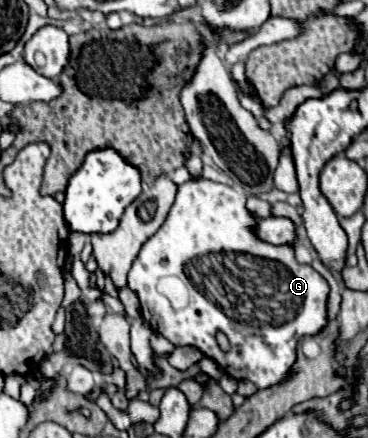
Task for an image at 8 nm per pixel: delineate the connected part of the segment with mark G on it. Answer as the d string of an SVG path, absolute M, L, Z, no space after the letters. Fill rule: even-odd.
M190 179L190 181L186 181L184 185L180 185L178 187L178 193L176 193L176 201L174 201L174 205L172 205L172 209L170 209L170 213L168 213L168 217L166 217L166 221L162 223L162 227L156 231L156 235L152 235L152 239L148 239L148 243L144 243L144 247L140 249L140 255L136 257L136 261L134 261L134 265L132 265L132 269L130 269L130 273L128 273L128 287L132 289L132 291L136 291L136 295L138 295L138 299L140 299L140 315L142 315L142 319L152 327L152 331L156 331L156 333L160 333L160 335L164 335L172 345L190 345L190 347L196 347L196 349L200 349L206 357L210 357L210 359L214 359L230 377L234 377L234 379L248 379L248 381L252 381L258 389L266 389L266 387L270 387L270 385L276 385L276 383L280 383L280 381L284 381L284 379L288 379L288 375L290 375L290 369L292 369L292 365L294 365L294 361L296 361L296 343L298 343L298 339L300 337L304 337L304 335L316 335L324 325L326 325L326 321L328 321L328 317L326 317L326 297L328 297L328 291L330 291L330 287L328 287L328 283L326 283L326 279L318 273L318 271L314 271L312 269L312 265L304 265L304 263L298 263L296 261L296 257L294 257L294 247L292 245L272 245L272 243L266 243L266 241L262 241L262 239L258 239L256 235L254 235L254 231L252 231L252 227L256 225L256 219L248 213L248 209L246 209L246 193L242 191L242 189L234 189L234 187L228 187L228 185L222 185L222 183L214 183L214 181L208 181L208 179ZM232 267L238 267L238 273L242 273L242 269L240 267L250 267L250 279L244 279L244 277L240 277L240 275L234 275L232 273ZM238 323L240 325L248 325L250 327L250 335L246 337L246 335L242 335L240 333L240 327L238 327ZM218 331L222 331L226 337L228 337L228 341L230 341L230 345L232 345L232 349L228 351L228 353L224 353L224 351L220 351L220 347L218 347L218 343L216 343L216 333Z

